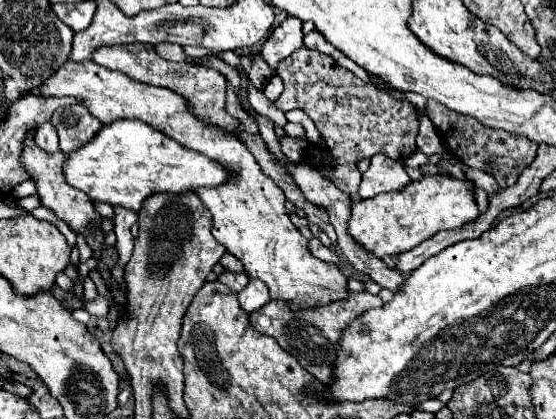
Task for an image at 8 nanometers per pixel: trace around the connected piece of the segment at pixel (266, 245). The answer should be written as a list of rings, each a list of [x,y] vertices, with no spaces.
[[[68,60],[50,80],[40,86],[38,94],[74,96],[104,124],[120,118],[142,120],[162,134],[174,138],[182,146],[198,150],[236,170],[236,176],[232,176],[228,182],[216,188],[198,188],[196,194],[212,214],[214,238],[244,264],[248,278],[262,280],[268,286],[272,300],[288,302],[290,310],[306,310],[350,296],[348,280],[338,266],[326,264],[310,254],[308,240],[298,232],[286,214],[286,198],[282,190],[262,174],[250,150],[246,150],[246,146],[242,146],[242,142],[232,134],[224,134],[214,126],[204,126],[204,122],[198,122],[198,118],[188,112],[186,100],[172,90],[136,82],[130,76],[102,68],[92,60],[80,64]]]

